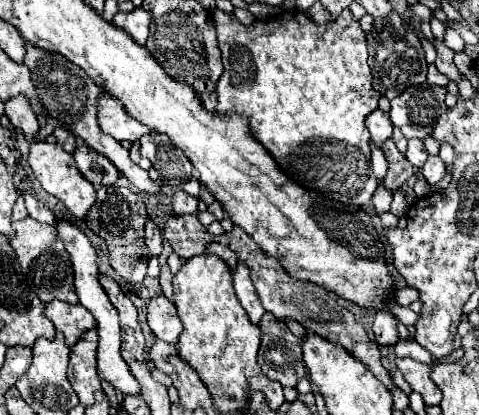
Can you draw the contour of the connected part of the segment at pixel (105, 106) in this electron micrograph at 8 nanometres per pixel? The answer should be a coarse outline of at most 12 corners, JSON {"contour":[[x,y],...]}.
{"contour":[[114,96],[100,98],[100,128],[118,142],[152,130]]}

